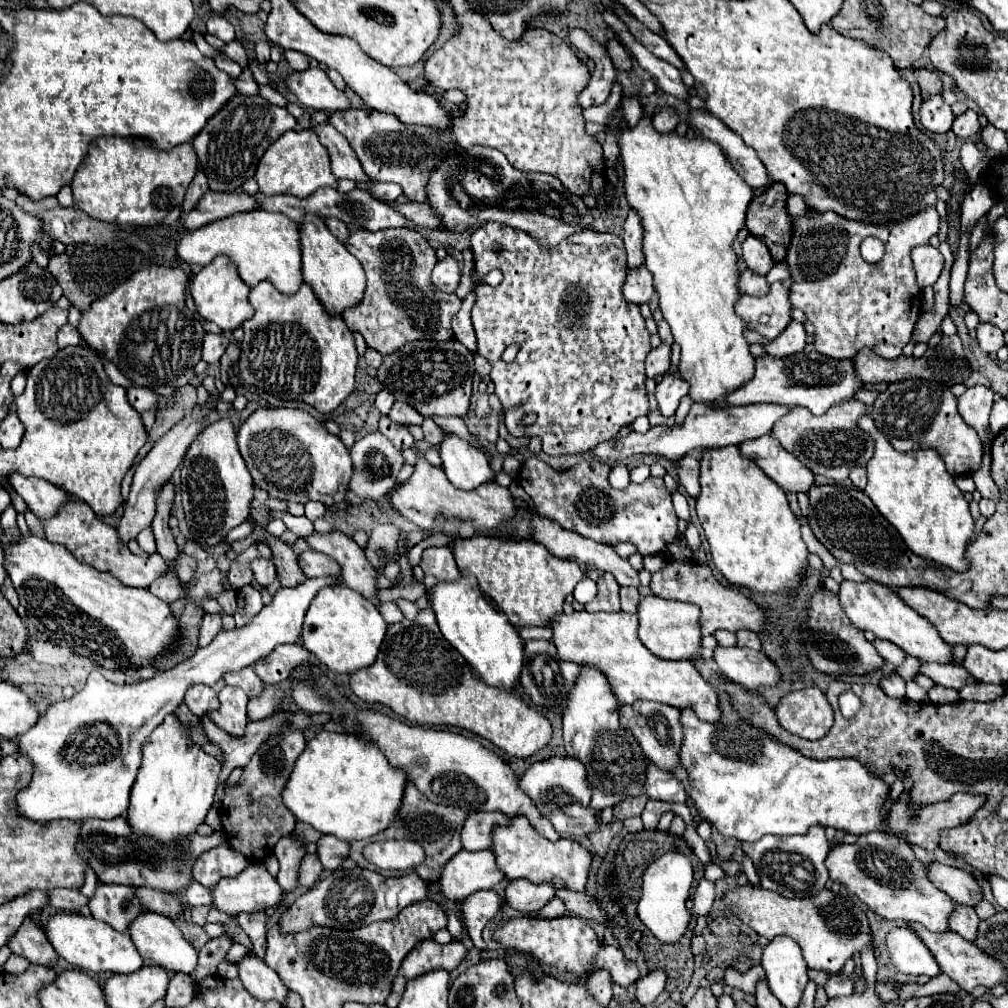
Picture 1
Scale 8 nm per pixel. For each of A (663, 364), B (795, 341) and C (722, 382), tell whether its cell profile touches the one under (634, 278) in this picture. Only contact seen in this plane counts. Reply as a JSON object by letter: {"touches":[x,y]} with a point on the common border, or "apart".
{"A":"apart","B":"apart","C":{"touches":[652,276]}}

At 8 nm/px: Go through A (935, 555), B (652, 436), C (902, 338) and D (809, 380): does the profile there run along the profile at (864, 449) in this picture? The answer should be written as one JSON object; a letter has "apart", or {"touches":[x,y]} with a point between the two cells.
{"A":{"touches":[869,435]},"B":{"touches":[777,420]},"C":"apart","D":{"touches":[820,414]}}

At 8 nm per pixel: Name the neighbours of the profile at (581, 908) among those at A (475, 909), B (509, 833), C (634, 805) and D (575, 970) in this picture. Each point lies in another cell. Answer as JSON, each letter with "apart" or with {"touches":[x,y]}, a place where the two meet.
{"A":"apart","B":{"touches":[570,888]},"C":"apart","D":{"touches":[579,916]}}

